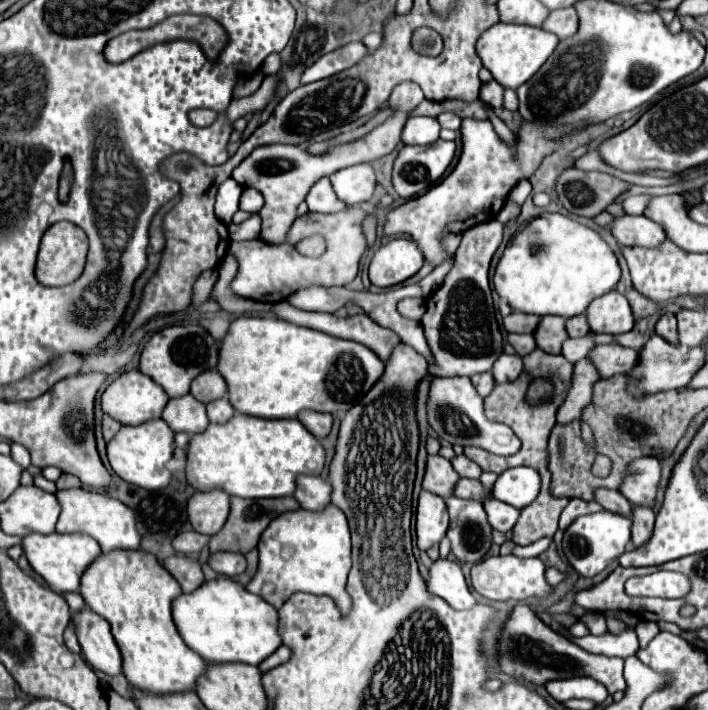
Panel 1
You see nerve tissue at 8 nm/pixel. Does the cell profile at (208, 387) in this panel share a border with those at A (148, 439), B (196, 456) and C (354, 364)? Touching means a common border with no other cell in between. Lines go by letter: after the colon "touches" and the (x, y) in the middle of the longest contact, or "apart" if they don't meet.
A: apart
B: apart
C: touches (224, 380)

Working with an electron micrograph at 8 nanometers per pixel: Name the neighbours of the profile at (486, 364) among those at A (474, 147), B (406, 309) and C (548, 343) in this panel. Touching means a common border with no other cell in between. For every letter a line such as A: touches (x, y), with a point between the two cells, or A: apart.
A: touches (478, 223)
B: touches (424, 309)
C: apart

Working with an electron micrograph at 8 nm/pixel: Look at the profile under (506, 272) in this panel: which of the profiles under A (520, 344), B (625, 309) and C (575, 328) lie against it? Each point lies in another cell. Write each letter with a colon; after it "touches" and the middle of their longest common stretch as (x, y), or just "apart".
A: apart
B: touches (598, 297)
C: touches (576, 315)

